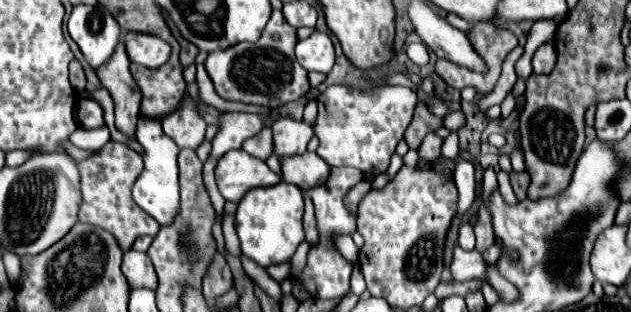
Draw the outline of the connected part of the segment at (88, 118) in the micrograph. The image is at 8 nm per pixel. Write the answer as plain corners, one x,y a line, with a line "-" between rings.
80,100
76,106
76,118
84,120
84,128
104,126
104,112
96,100

